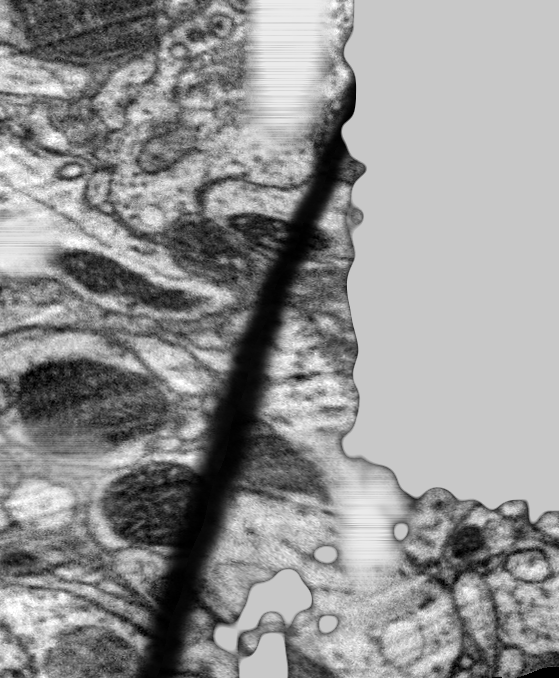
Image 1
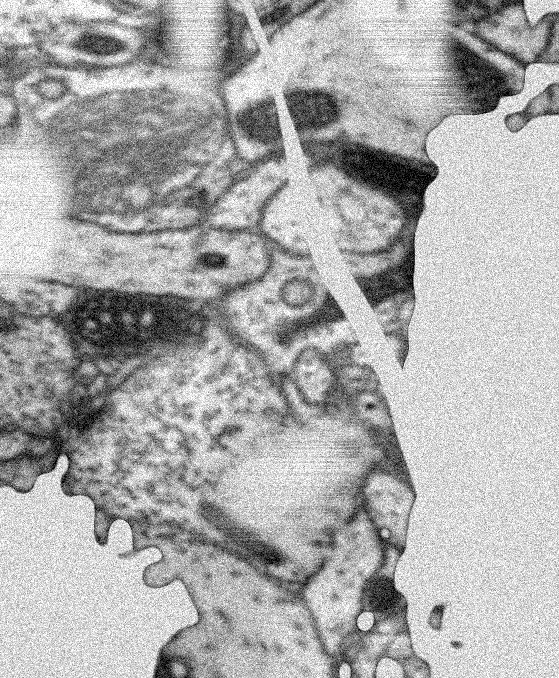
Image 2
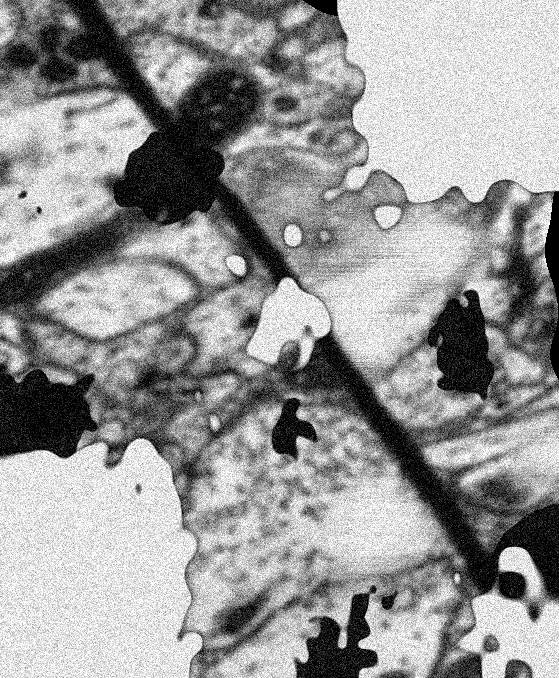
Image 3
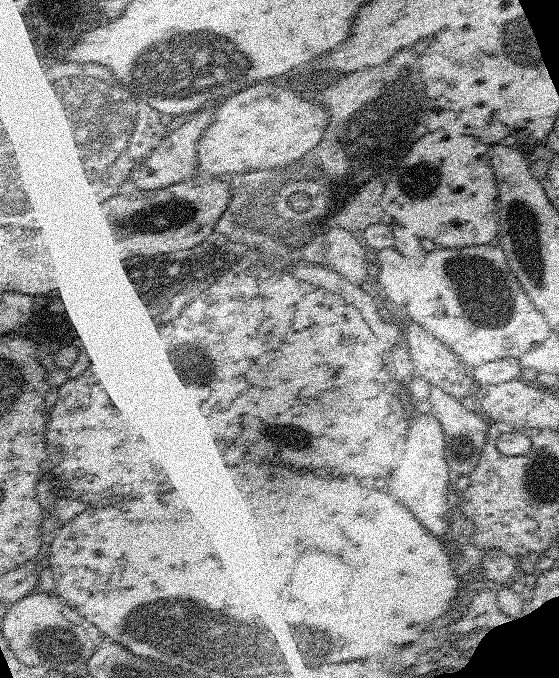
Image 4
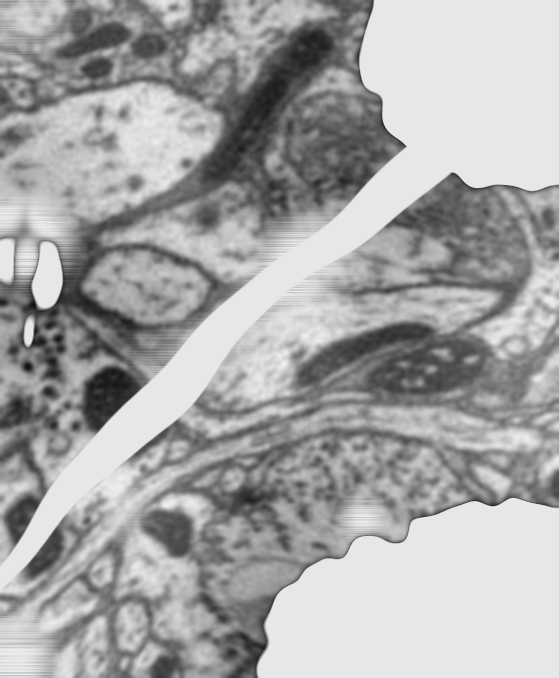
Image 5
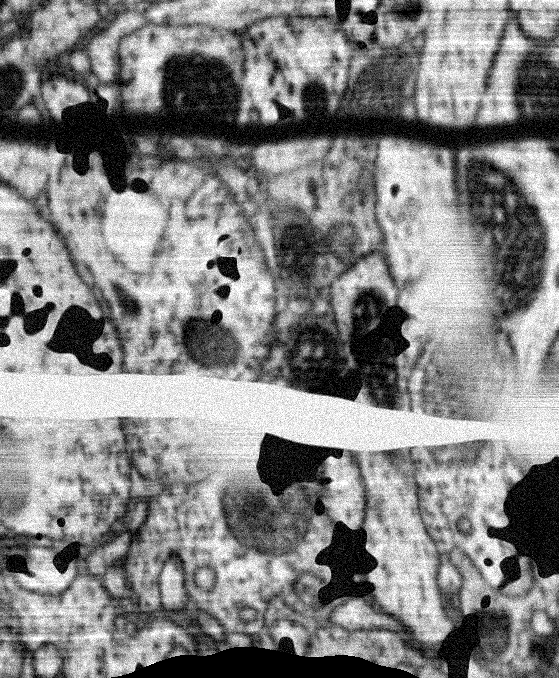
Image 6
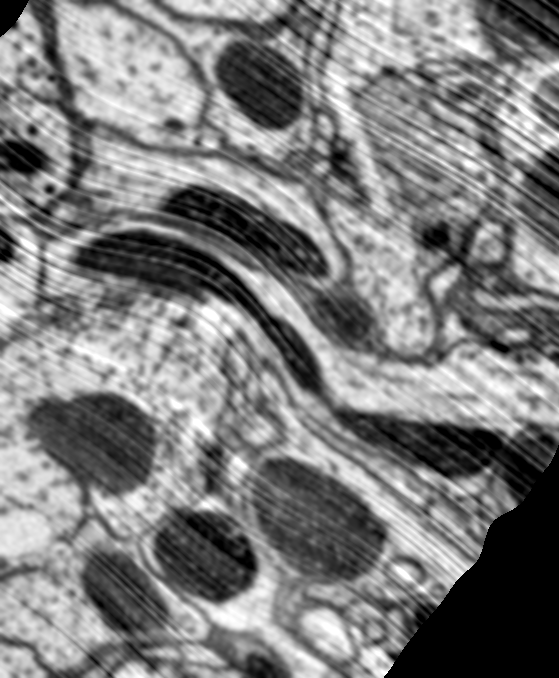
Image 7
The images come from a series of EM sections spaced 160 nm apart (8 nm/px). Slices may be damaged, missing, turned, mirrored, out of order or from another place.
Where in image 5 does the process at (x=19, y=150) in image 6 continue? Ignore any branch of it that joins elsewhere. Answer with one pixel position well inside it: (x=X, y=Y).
(x=160, y=535)

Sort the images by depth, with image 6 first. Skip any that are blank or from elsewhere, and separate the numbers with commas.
6, 4, 2, 3, 5, 1, 7

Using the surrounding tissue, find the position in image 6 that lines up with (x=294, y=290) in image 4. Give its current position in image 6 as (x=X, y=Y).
(x=238, y=220)

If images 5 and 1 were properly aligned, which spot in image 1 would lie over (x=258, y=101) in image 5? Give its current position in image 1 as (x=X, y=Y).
(x=332, y=26)

